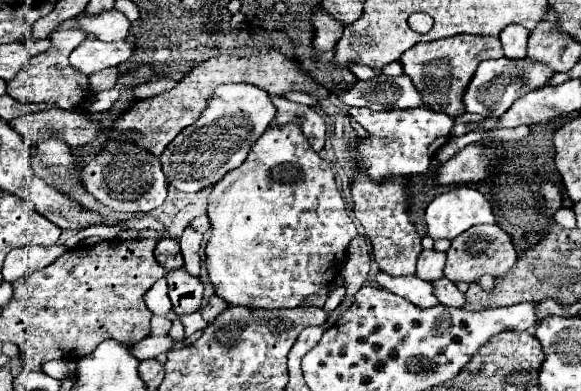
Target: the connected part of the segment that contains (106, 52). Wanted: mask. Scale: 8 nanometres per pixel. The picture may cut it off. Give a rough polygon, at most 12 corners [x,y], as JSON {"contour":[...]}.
{"contour":[[82,41],[74,67],[86,75],[130,61],[130,41]]}

